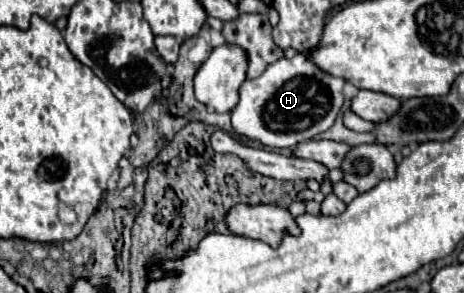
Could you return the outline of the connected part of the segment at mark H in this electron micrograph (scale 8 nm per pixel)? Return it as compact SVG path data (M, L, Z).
M297 53L291 59L283 57L267 65L267 69L259 77L247 79L241 85L239 103L231 111L233 131L247 139L259 141L267 147L293 147L297 145L297 141L307 141L309 137L315 137L333 125L343 105L343 85L345 81L337 77L329 77L327 73L321 73L321 69L317 69L317 65L313 65L305 53Z

